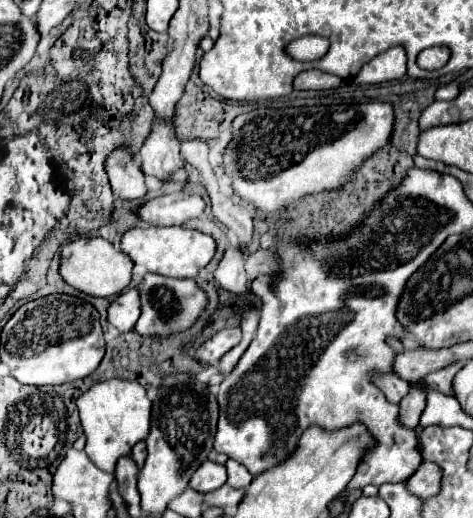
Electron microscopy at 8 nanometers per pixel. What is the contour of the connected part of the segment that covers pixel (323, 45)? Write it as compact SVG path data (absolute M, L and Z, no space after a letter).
M304 36L286 46L286 54L298 62L312 62L320 60L324 52L328 52L330 44L322 36Z

